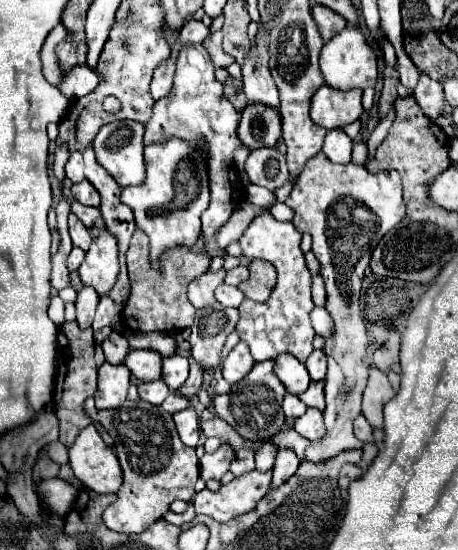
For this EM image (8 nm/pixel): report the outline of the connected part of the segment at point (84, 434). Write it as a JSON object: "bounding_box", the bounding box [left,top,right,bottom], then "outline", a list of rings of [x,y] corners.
{"bounding_box":[69,425,121,493],"outline":[[[87,425],[75,439],[69,449],[69,465],[81,483],[95,493],[117,493],[121,487],[119,461],[101,439],[95,425]]]}

